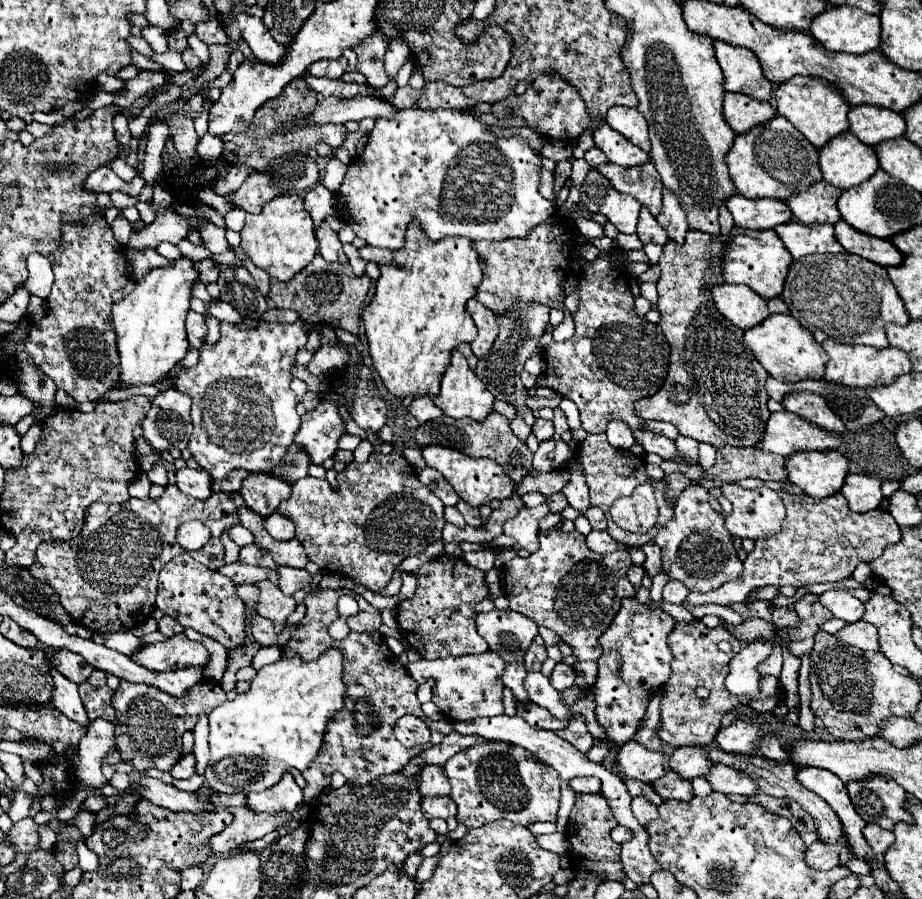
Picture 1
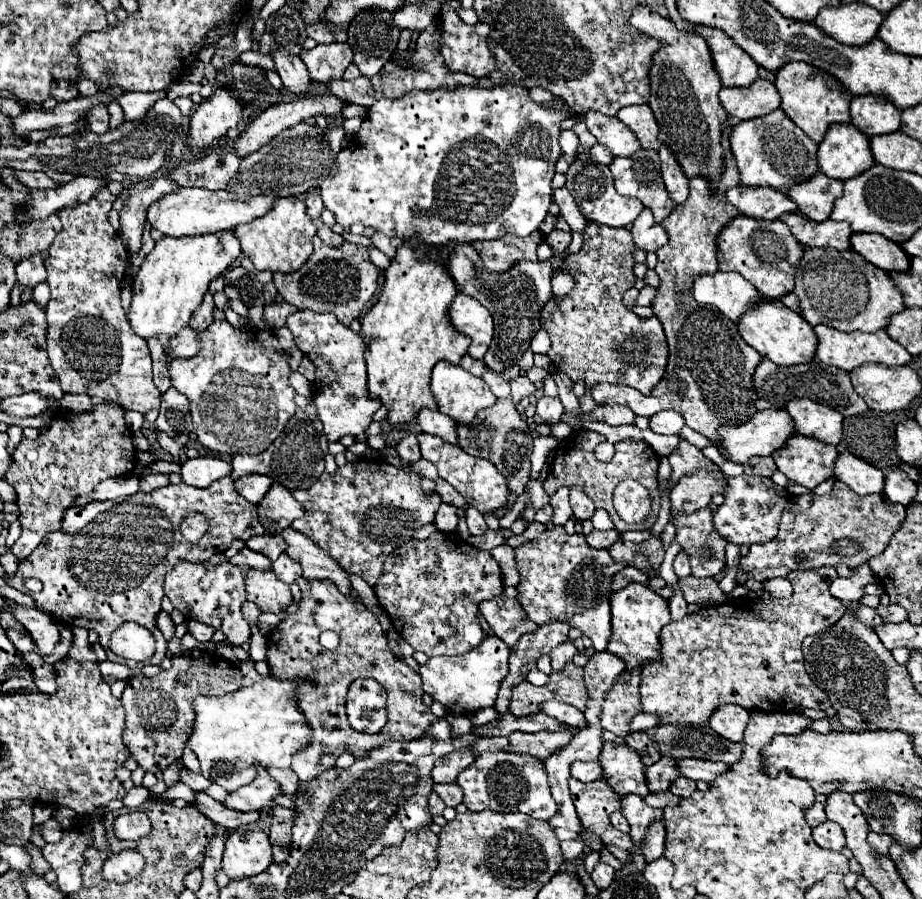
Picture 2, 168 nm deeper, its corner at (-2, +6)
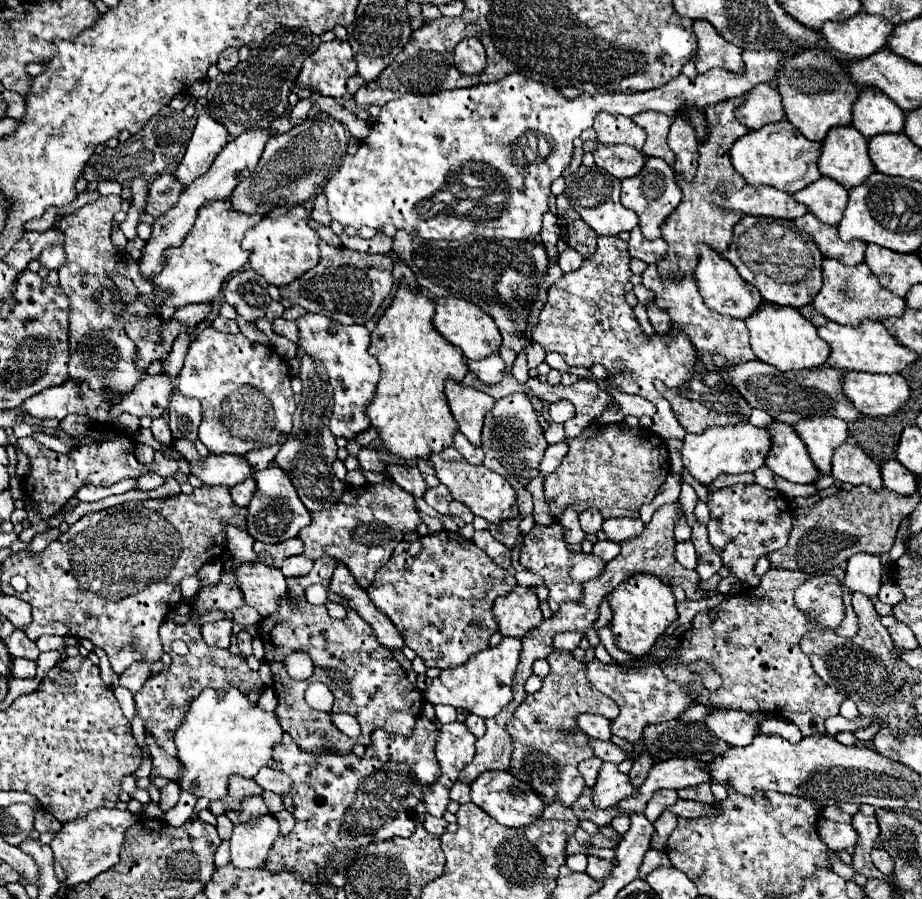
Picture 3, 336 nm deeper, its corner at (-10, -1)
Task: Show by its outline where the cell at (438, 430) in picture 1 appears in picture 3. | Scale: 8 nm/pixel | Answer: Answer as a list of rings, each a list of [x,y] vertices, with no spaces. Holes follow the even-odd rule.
[[[511,394],[507,398],[495,400],[491,412],[485,414],[483,424],[483,452],[485,452],[485,466],[497,474],[501,474],[515,490],[525,488],[535,476],[537,466],[547,450],[547,442],[543,438],[543,430],[539,426],[537,414],[529,396],[525,394]]]

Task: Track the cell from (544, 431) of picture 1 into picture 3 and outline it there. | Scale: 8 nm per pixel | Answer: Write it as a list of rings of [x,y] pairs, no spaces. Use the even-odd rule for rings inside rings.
[[[559,400],[559,402],[555,402],[555,404],[549,406],[549,416],[551,416],[553,422],[563,424],[569,418],[575,416],[575,406],[571,402],[567,402],[567,400]]]

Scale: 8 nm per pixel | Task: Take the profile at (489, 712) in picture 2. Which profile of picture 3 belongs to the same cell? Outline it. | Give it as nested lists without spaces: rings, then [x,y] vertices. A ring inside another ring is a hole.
[[[469,714],[469,716],[467,716],[465,726],[467,726],[467,730],[469,730],[475,738],[481,738],[481,736],[485,734],[485,720],[479,718],[479,716],[475,716],[475,714]]]

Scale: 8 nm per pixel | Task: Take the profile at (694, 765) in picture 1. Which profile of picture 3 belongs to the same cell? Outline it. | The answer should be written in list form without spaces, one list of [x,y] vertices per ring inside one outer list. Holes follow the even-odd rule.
[[[659,790],[659,792],[655,792],[653,798],[647,802],[647,808],[645,808],[647,820],[649,820],[649,822],[655,822],[655,820],[659,818],[659,814],[661,814],[665,808],[673,806],[677,800],[679,800],[679,796],[677,796],[675,790]]]

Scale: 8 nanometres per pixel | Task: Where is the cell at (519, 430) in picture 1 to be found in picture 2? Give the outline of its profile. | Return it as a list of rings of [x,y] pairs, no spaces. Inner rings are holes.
[[[517,377],[517,379],[513,379],[509,385],[511,385],[511,399],[513,399],[513,403],[515,403],[517,407],[521,405],[523,397],[529,397],[529,395],[535,391],[535,385],[533,385],[527,377]]]

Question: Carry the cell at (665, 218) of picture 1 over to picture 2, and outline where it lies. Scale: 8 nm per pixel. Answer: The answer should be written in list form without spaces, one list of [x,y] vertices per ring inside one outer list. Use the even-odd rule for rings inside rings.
[[[661,145],[659,149],[659,157],[661,157],[661,175],[665,181],[669,199],[673,201],[673,205],[685,203],[689,197],[689,179],[683,175],[683,171],[679,171],[675,157],[671,157],[665,145]]]

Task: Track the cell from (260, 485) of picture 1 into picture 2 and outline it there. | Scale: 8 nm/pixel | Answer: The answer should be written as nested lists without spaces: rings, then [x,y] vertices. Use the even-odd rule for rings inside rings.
[[[255,473],[239,477],[235,483],[237,483],[235,487],[239,489],[239,495],[243,495],[251,503],[259,503],[265,497],[265,493],[271,489],[271,485],[273,485],[271,477],[255,475]]]

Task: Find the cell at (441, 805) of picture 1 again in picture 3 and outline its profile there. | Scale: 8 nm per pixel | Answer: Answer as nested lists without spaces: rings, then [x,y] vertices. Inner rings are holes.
[[[457,780],[457,782],[453,784],[453,788],[451,788],[449,796],[451,796],[451,800],[455,800],[455,802],[459,802],[459,804],[469,802],[469,784],[465,784],[465,782],[459,782],[459,780]]]

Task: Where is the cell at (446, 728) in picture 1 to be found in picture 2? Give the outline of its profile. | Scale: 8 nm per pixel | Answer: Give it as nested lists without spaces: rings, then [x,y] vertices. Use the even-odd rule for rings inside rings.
[[[299,577],[297,585],[301,585],[301,603],[299,603],[299,611],[289,615],[287,619],[283,619],[275,629],[271,629],[271,633],[267,635],[267,663],[271,667],[273,673],[279,673],[279,677],[287,679],[287,677],[315,677],[315,681],[319,683],[317,689],[303,689],[303,711],[307,713],[307,721],[311,721],[311,745],[303,751],[297,753],[293,757],[291,769],[297,773],[299,781],[309,781],[313,777],[319,777],[321,773],[325,773],[327,769],[335,767],[335,761],[341,753],[351,753],[355,759],[363,759],[369,751],[373,751],[375,747],[389,741],[412,741],[419,738],[423,733],[429,730],[431,721],[437,721],[437,717],[431,713],[431,709],[423,703],[423,687],[421,687],[421,677],[419,673],[415,673],[409,665],[405,665],[403,659],[399,659],[397,655],[393,655],[393,651],[389,649],[387,637],[381,629],[381,621],[379,617],[367,609],[359,599],[343,595],[337,585],[333,581],[307,581],[303,577]],[[331,629],[339,635],[341,643],[335,651],[327,651],[319,645],[319,635],[321,631]],[[359,677],[373,677],[379,685],[385,687],[387,695],[389,695],[389,721],[385,725],[385,731],[375,734],[357,733],[345,715],[345,697],[347,697],[347,689],[349,685],[359,679]]]

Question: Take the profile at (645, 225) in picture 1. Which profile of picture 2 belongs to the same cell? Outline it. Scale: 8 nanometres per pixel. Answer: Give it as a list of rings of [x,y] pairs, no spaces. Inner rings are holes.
[[[651,209],[641,211],[641,215],[635,219],[635,223],[631,227],[631,233],[633,233],[635,247],[645,249],[645,251],[657,251],[659,247],[667,245],[667,241],[669,241],[667,231],[663,229],[663,225],[659,225],[655,221]]]

